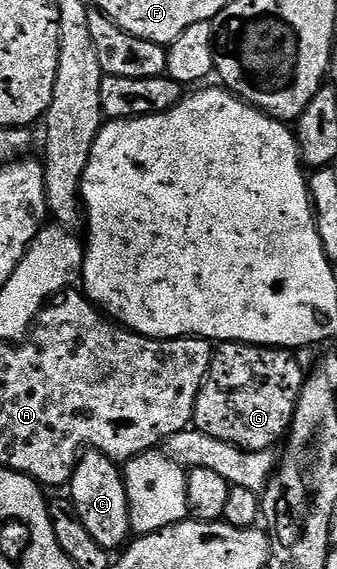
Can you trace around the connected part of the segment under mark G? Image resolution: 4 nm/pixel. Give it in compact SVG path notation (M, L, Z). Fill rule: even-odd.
M222 342L214 348L214 357L210 360L210 369L206 375L206 380L202 383L200 394L196 398L196 406L194 407L193 427L197 431L204 434L212 434L212 438L220 438L220 442L228 442L237 448L243 448L248 452L264 452L273 449L274 443L281 441L283 437L289 433L290 423L296 414L296 406L298 399L302 393L302 381L304 379L304 368L302 372L302 364L297 360L295 353L288 348L265 348L262 344L232 344Z

